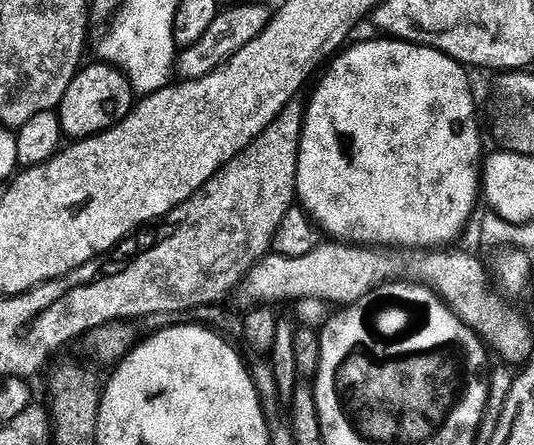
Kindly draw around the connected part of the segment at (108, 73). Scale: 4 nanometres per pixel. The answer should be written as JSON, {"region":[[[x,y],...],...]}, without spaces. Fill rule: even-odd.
{"region":[[[109,64],[97,65],[85,65],[77,70],[58,107],[60,126],[69,134],[69,139],[83,140],[93,138],[95,134],[103,134],[104,131],[117,126],[134,109],[132,85],[124,71]]]}

